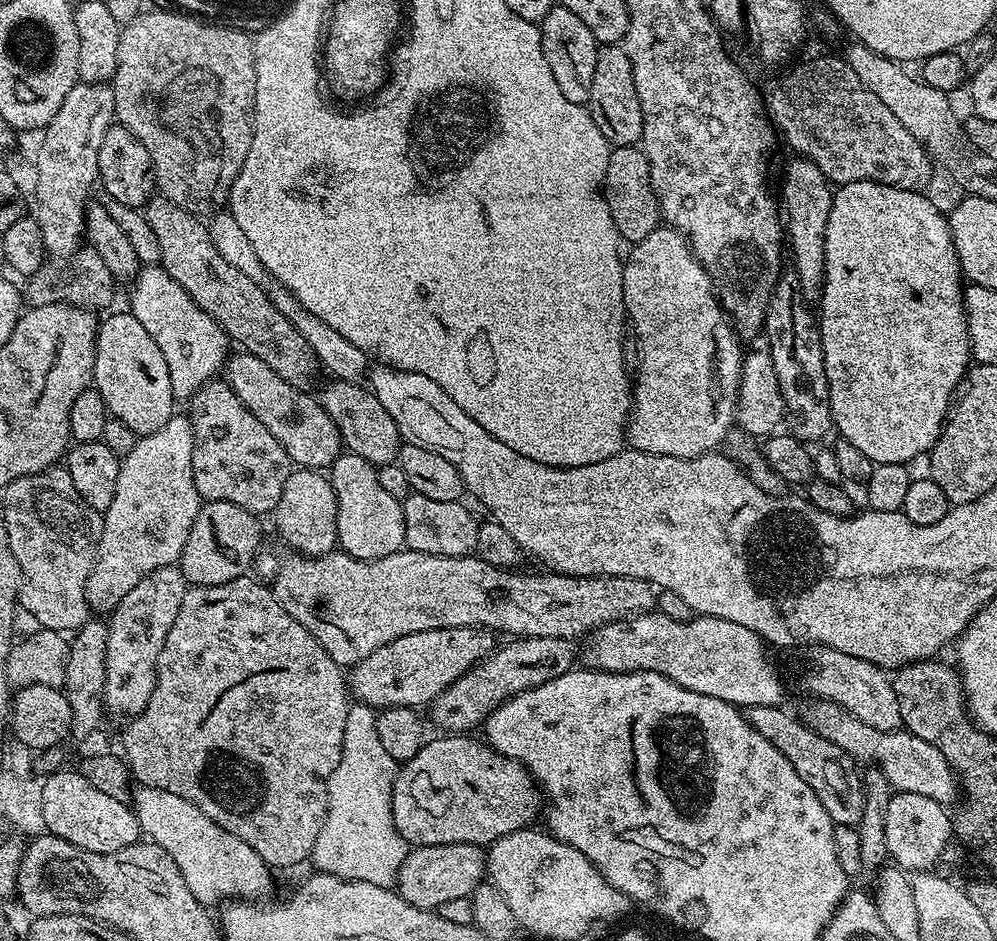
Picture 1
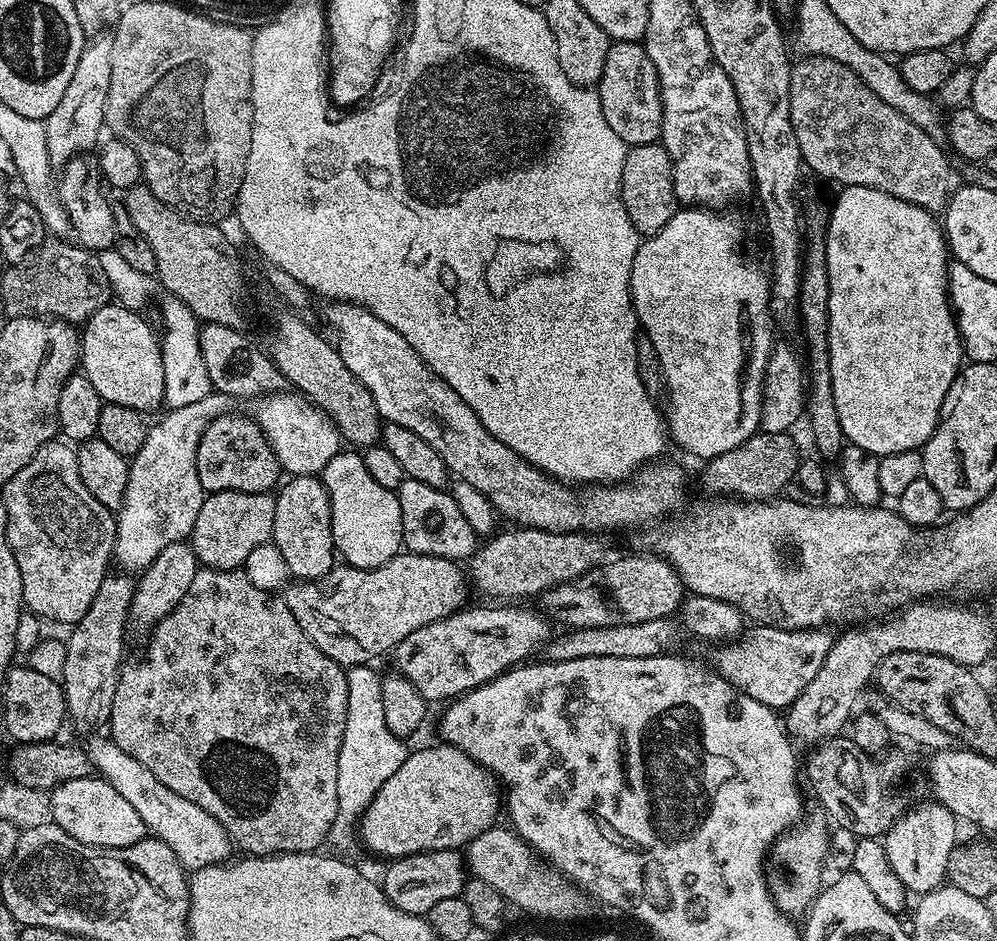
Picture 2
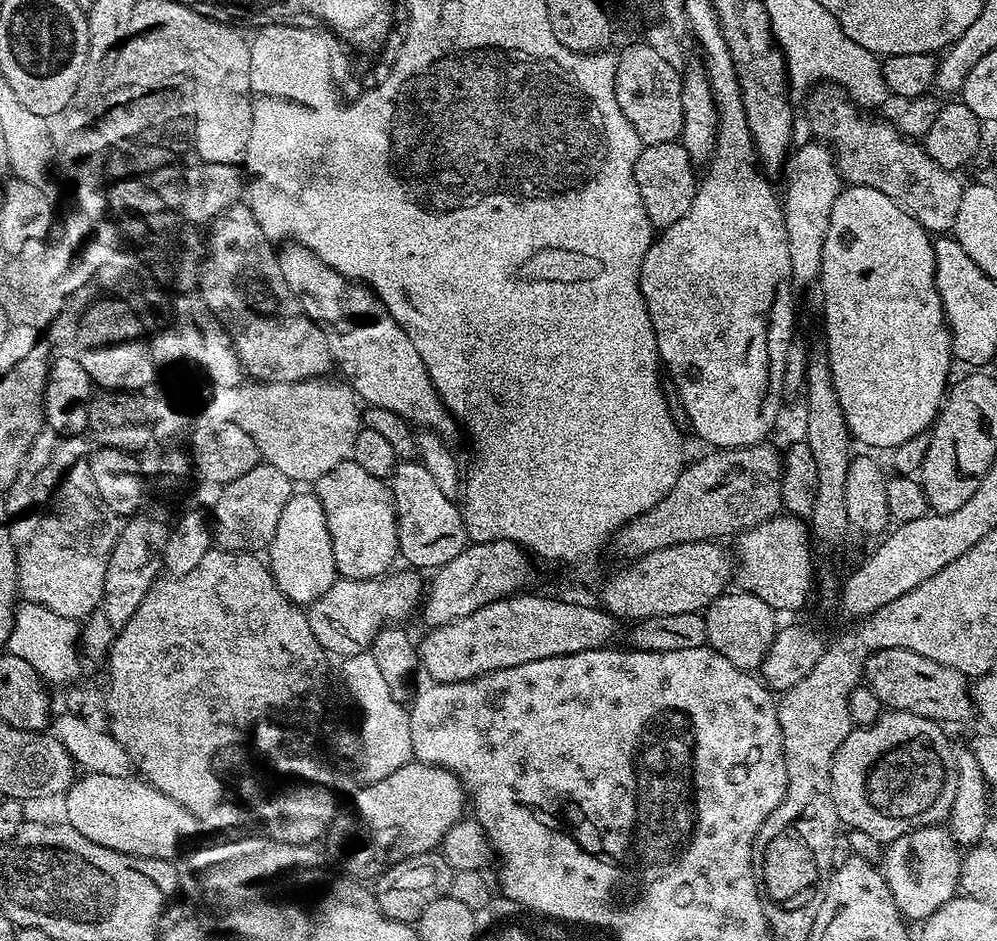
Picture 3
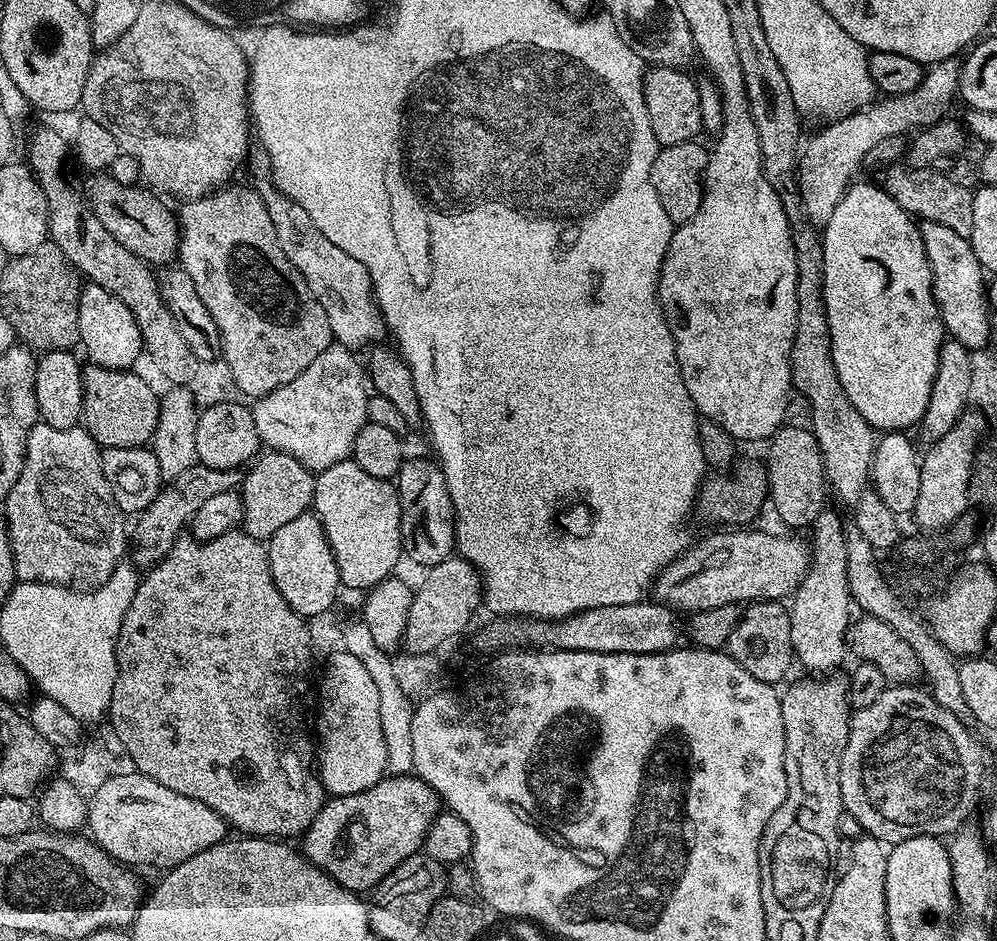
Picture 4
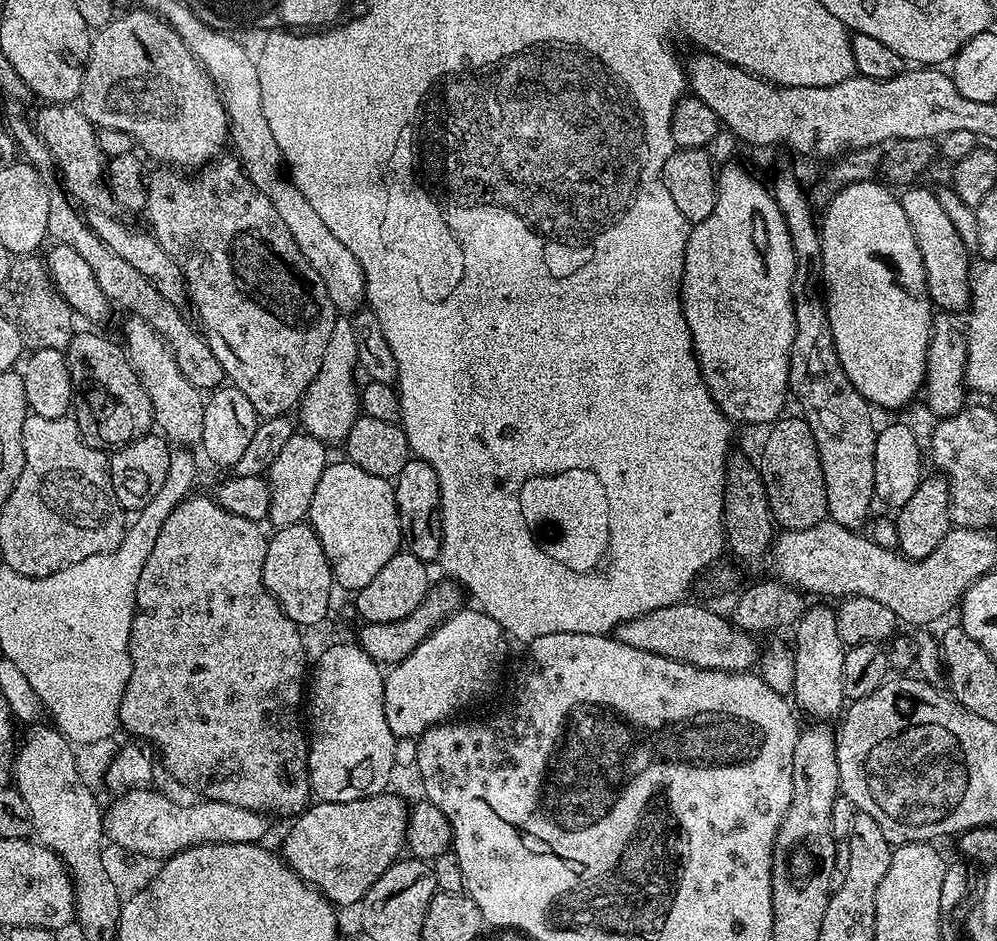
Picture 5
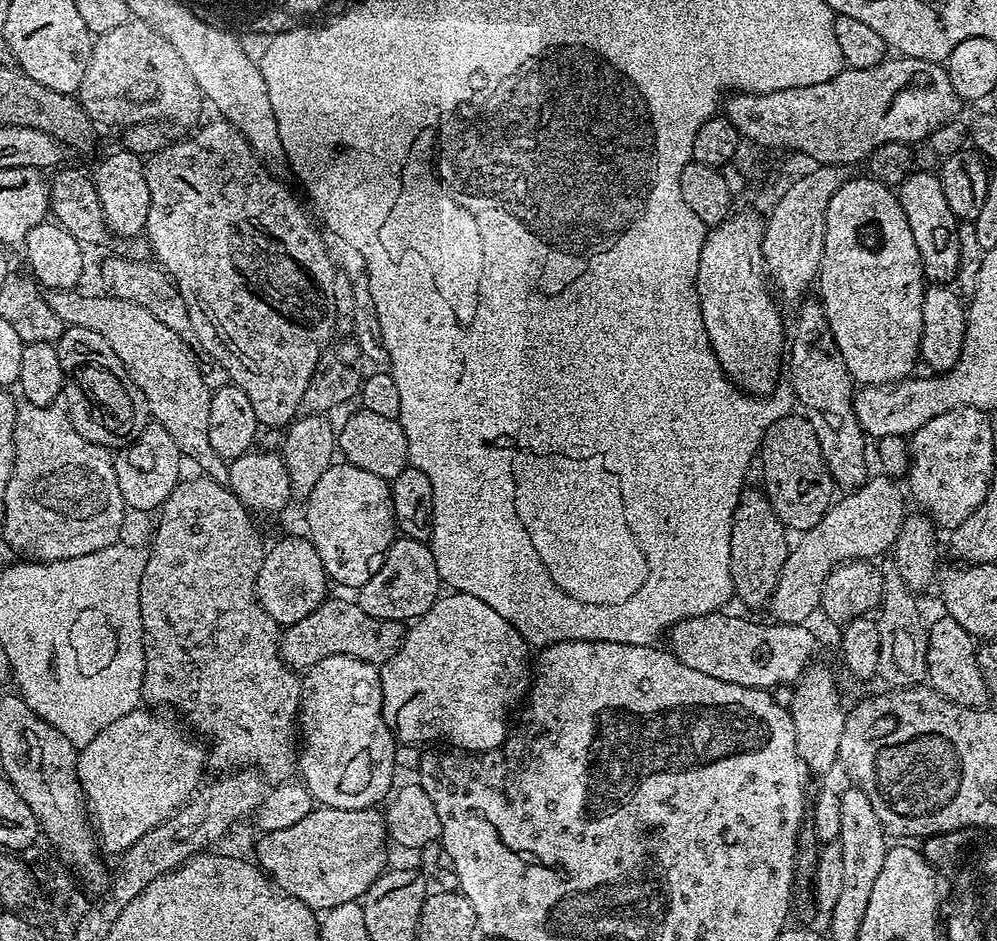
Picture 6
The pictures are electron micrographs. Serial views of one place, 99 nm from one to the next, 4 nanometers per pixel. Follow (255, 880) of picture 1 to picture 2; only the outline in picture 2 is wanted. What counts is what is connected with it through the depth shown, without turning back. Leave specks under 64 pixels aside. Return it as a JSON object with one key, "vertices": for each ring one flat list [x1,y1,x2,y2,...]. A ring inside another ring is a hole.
{"vertices":[[93,735,84,748,99,779,114,786,114,790,118,790,118,794,122,794,122,798,126,798,134,810,138,810,145,829,155,839,166,842,185,869,195,870,211,864,223,864,233,855,234,845,228,831,213,816,206,814,202,806,194,806,194,802,182,798,182,794,174,794,170,786,162,786,162,782,158,782,158,778,154,778,154,774,150,774,142,762,122,750,111,737,100,735]]}

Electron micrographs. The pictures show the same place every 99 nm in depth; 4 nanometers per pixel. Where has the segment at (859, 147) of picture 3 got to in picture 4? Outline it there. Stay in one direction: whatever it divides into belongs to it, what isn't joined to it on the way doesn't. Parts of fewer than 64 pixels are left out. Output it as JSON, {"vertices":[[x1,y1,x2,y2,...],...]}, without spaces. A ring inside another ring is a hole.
{"vertices":[[892,166,885,172,888,173,884,176,882,187,892,195,894,202,898,202,898,206,902,206,902,210,906,210,916,218,937,220,942,222,942,226,950,226,950,230,958,230,958,234,971,237,974,220,972,192,952,181,947,171]]}

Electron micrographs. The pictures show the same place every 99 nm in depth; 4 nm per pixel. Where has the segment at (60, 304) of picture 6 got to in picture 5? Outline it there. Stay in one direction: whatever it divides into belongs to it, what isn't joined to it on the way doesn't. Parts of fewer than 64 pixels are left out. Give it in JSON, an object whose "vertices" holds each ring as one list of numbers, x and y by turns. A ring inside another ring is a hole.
{"vertices":[[133,315,126,319,128,320,122,328,125,355,147,390,157,429,177,445,197,445,202,434,202,418,205,417,205,401,201,391,186,380,186,376,178,369,176,356,169,350,168,344,144,319]]}

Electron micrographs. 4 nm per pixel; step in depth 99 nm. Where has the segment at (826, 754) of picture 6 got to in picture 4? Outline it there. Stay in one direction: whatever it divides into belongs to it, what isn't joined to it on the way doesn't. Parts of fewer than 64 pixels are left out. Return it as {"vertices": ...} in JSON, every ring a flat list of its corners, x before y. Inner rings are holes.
{"vertices":[[825,510,818,514,818,518,812,523,810,529,810,559,808,572,802,578,795,592,790,597,788,608,790,620,790,642,792,643,792,655,805,668,808,674,832,674,846,656,846,637,850,615,848,608,853,607,852,595,848,589,848,542,846,539,846,527,844,520,836,512]]}

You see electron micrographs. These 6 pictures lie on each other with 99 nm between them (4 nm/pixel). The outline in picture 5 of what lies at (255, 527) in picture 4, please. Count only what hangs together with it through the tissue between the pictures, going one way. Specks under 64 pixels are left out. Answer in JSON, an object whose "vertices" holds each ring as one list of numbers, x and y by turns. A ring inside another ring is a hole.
{"vertices":[[307,434,293,435,286,446,279,451,266,473,270,490,270,510,268,520,276,528,285,528,291,524,301,523,310,510,310,498,314,498,314,489,318,486,318,478,322,478,324,469,330,463,329,449,323,440]]}

